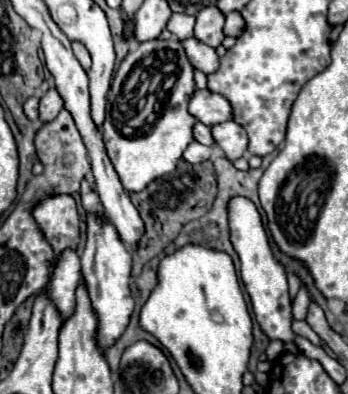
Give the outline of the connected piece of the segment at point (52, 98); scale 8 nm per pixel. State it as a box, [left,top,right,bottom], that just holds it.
[40,87,64,123]

